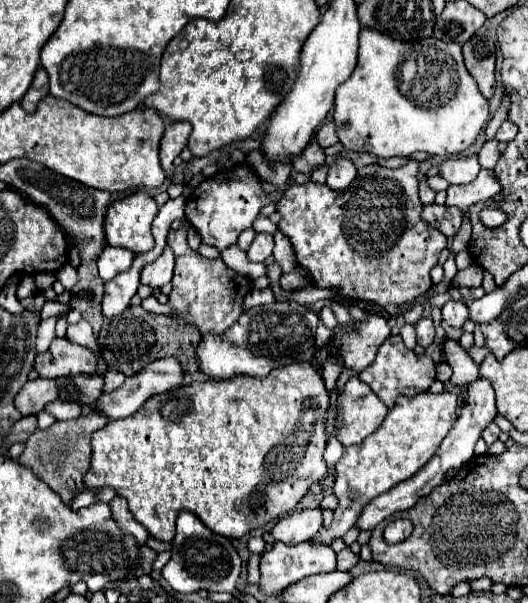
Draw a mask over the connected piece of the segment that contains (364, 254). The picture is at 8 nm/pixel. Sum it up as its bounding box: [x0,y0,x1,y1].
[277,160,447,306]

